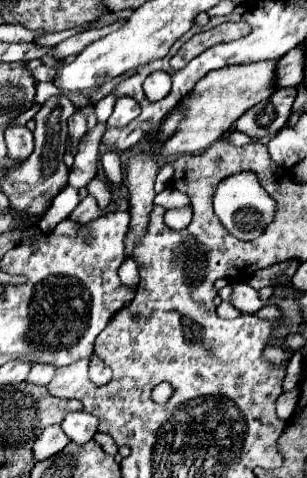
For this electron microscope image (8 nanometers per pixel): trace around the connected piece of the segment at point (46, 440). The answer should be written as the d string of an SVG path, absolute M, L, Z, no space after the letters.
M53 424L39 436L35 444L35 460L39 462L47 456L53 456L55 452L61 452L67 444L69 444L69 438L63 432L63 428L59 424Z

